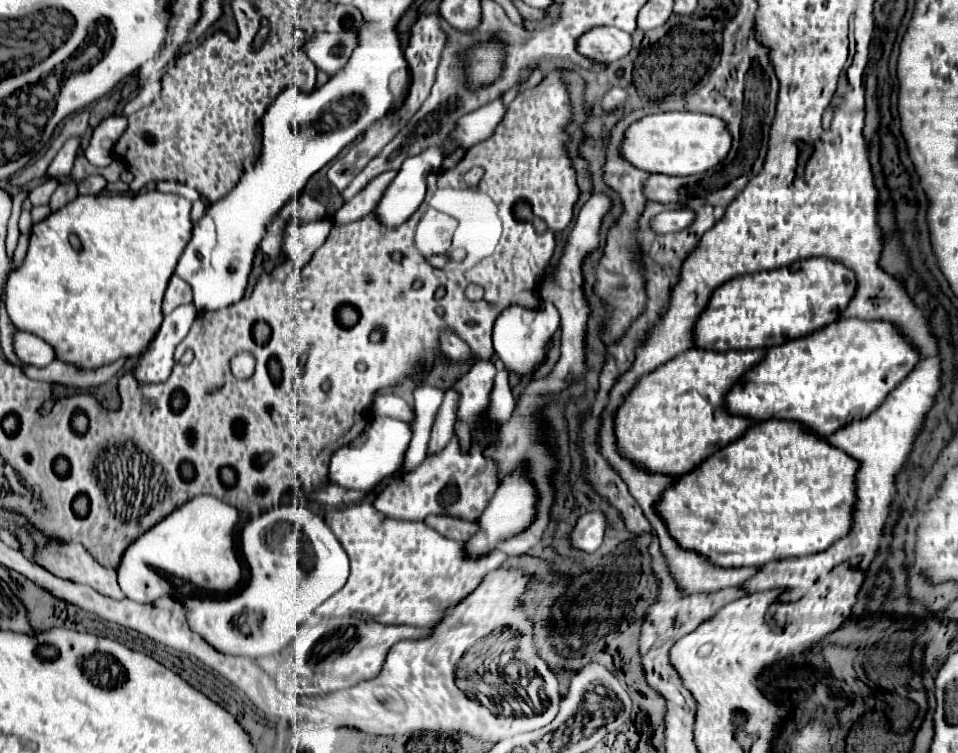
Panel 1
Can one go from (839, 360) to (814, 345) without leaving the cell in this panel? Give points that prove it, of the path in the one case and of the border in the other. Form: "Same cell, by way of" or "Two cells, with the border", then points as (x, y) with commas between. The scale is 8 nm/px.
Same cell, by way of (826, 357)

